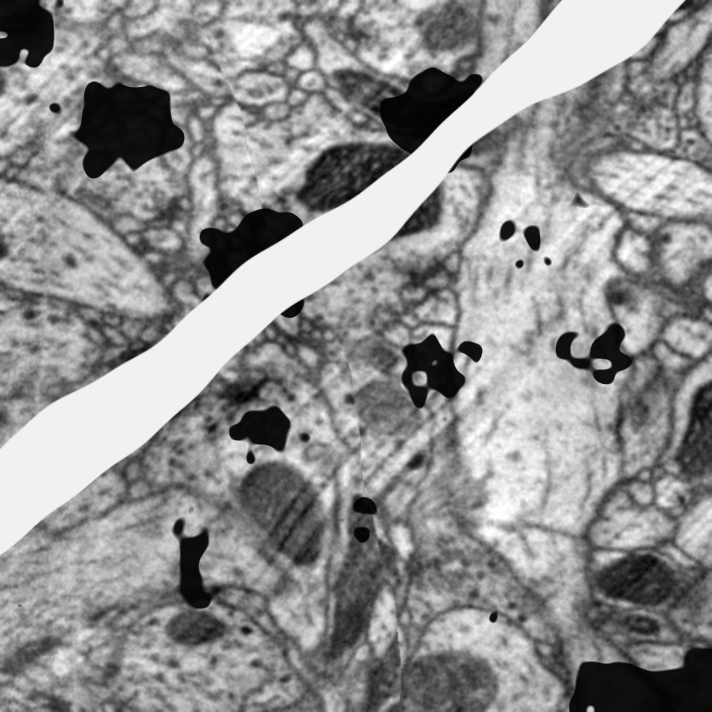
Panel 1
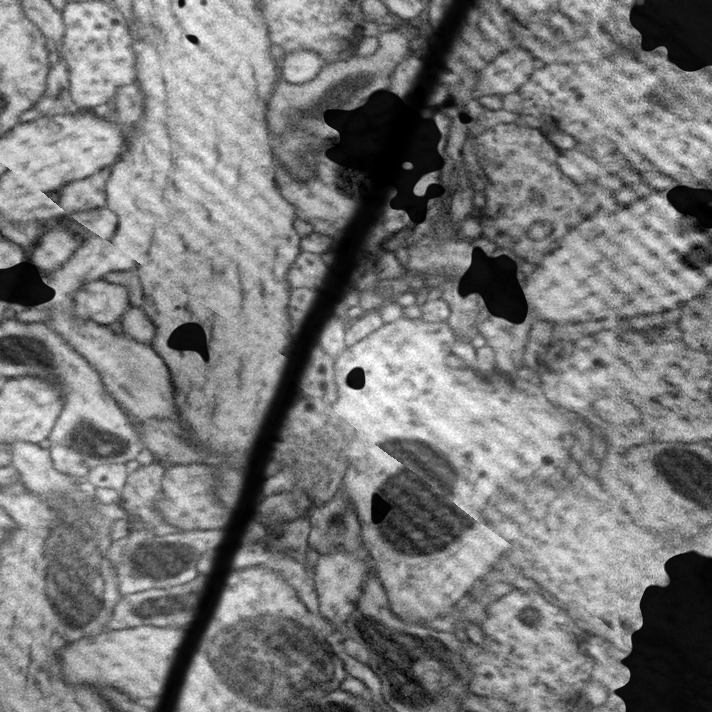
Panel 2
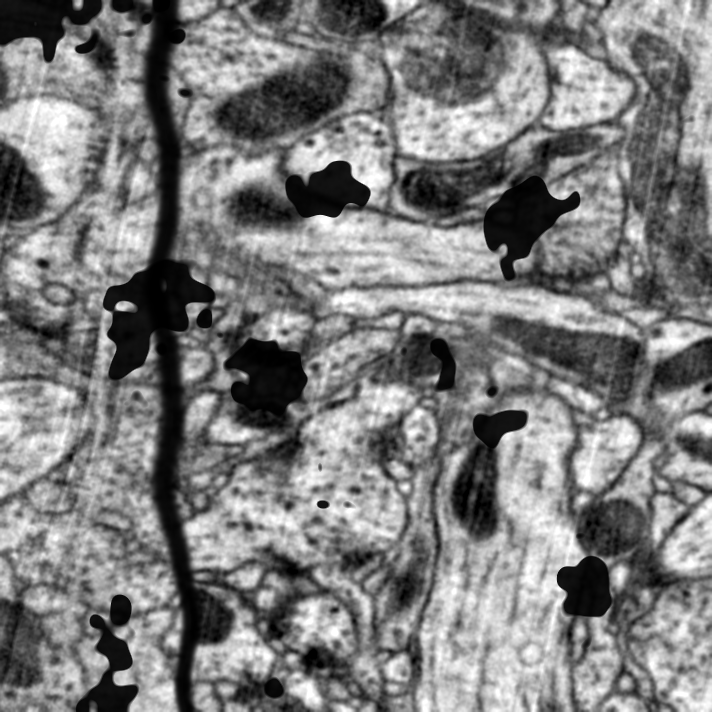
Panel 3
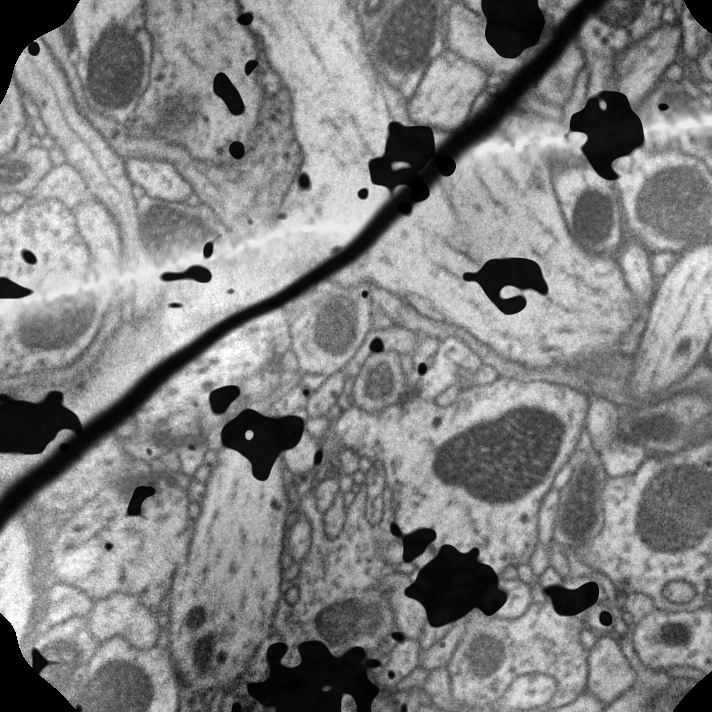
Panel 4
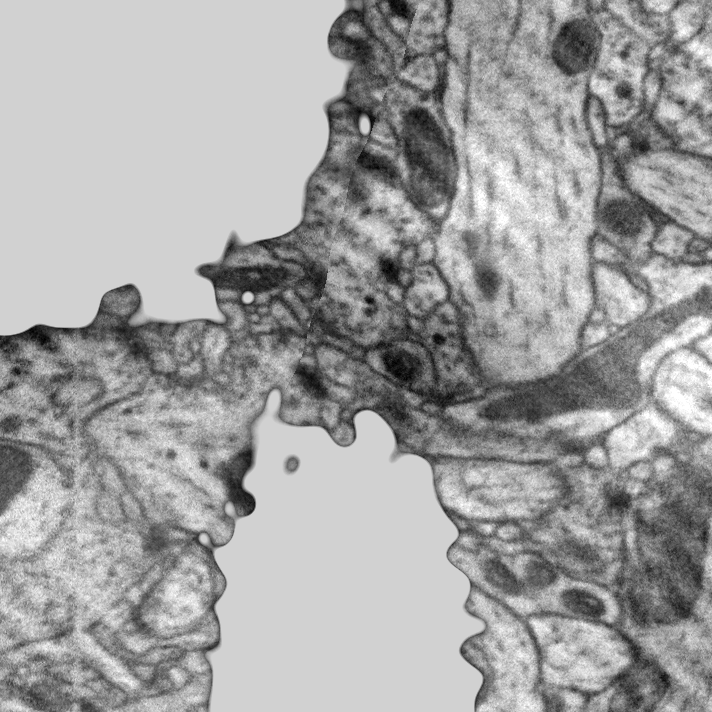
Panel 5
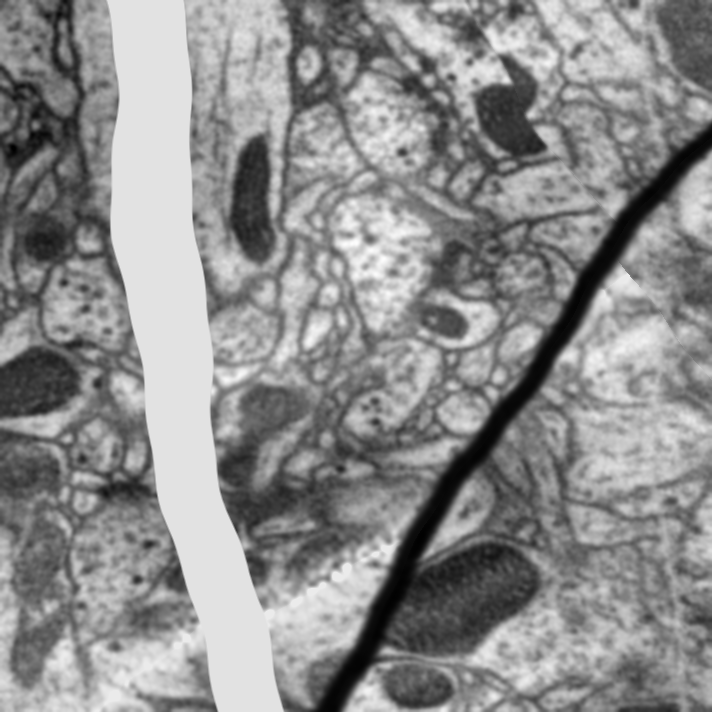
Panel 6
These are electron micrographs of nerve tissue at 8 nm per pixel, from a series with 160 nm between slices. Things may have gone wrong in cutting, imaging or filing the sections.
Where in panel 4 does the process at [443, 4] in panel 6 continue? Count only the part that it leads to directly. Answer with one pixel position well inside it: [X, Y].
[492, 653]

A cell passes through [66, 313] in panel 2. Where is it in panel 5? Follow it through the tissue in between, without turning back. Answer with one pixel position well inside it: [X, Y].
[603, 386]

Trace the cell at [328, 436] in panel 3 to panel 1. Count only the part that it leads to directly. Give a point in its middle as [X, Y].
[298, 183]

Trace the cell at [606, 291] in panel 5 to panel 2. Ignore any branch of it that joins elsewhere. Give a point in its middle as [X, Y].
[103, 302]

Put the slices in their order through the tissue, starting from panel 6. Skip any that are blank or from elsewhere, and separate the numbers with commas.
6, 3, 5, 2, 1, 4

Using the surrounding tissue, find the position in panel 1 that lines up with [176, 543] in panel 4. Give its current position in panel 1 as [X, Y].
[56, 311]

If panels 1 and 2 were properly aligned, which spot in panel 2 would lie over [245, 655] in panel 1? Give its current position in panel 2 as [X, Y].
[484, 646]

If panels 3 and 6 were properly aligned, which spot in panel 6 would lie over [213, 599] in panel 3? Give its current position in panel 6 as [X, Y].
[507, 137]

